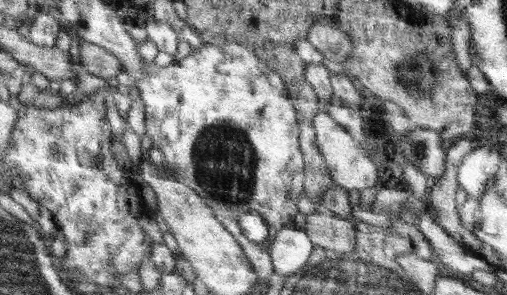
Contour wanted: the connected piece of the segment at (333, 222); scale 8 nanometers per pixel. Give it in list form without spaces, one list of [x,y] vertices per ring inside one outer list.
[[[317,205],[314,212],[306,216],[303,228],[315,246],[347,253],[356,247],[354,222],[341,218],[335,212]]]

